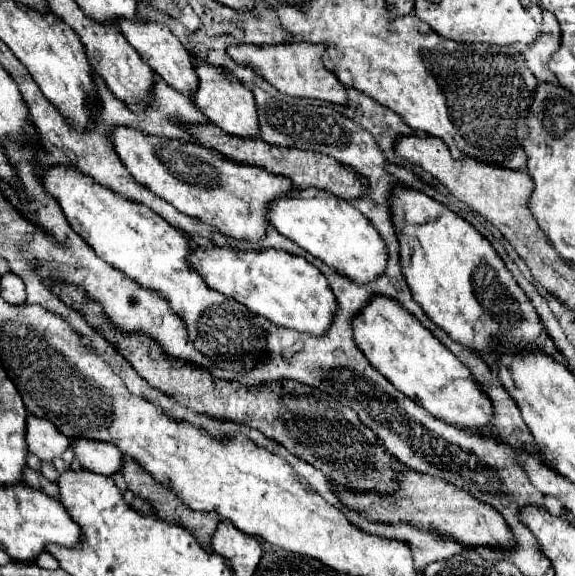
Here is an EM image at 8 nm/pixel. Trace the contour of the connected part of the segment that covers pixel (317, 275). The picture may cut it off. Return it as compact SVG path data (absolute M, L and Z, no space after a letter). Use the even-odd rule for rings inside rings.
M196 245L192 267L204 277L206 285L244 303L252 313L272 321L278 327L324 335L336 317L336 297L326 277L304 257L280 249L228 249L220 245Z

